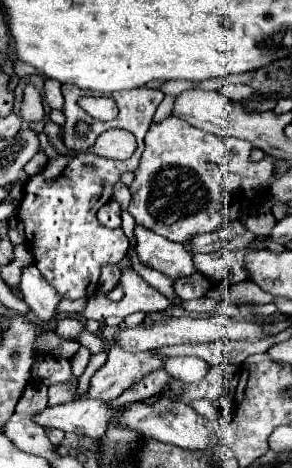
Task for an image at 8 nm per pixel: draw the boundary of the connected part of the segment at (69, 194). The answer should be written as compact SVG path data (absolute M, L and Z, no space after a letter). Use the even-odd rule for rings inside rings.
M67 84L63 86L63 96L65 96L63 142L65 142L65 148L75 154L73 156L59 154L57 158L51 158L41 172L33 174L23 186L23 198L17 210L19 220L25 224L27 240L33 246L35 266L47 278L47 282L59 292L59 296L67 300L89 298L91 294L95 294L97 282L99 282L99 268L103 264L117 264L127 254L129 240L123 234L123 230L111 230L103 226L97 220L97 212L101 206L107 204L107 200L111 200L113 186L119 182L121 174L135 172L139 168L139 160L145 150L143 138L151 126L151 118L159 102L165 98L161 90L151 90L151 88L113 92L109 96L117 102L119 114L111 122L99 122L91 118L77 104L77 100L85 94L93 94L93 92L83 92L81 88L67 86ZM81 120L91 122L93 126L87 138L77 138L75 134L75 124ZM111 128L121 128L121 130L129 130L135 134L139 146L129 160L97 158L97 154L93 152L97 136ZM87 164L95 164L95 168L85 168Z

